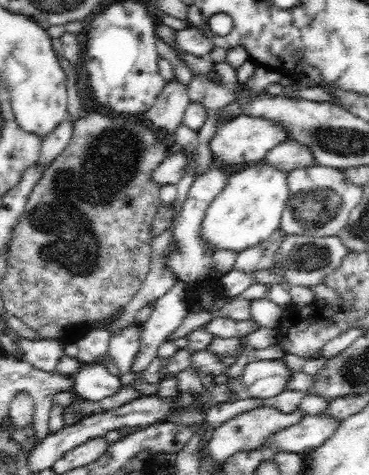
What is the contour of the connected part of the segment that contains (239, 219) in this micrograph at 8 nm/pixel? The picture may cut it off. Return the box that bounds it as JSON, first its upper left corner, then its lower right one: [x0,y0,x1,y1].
[203,160,292,250]

